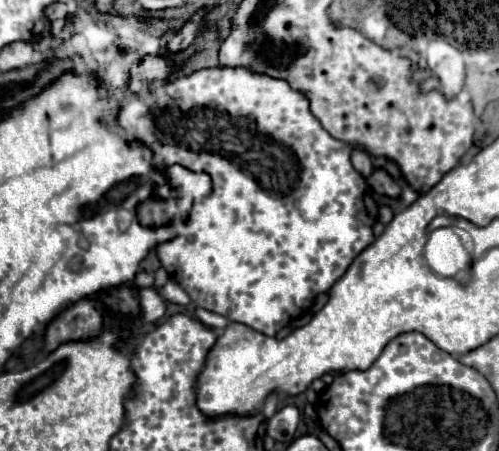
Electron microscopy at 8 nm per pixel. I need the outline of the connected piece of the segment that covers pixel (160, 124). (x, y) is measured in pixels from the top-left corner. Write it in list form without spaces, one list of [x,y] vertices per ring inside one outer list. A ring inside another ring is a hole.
[[[224,66],[201,69],[187,77],[167,81],[165,85],[159,85],[143,95],[127,99],[127,103],[123,103],[119,111],[119,127],[123,127],[127,139],[143,139],[147,143],[147,147],[153,151],[153,167],[163,169],[171,163],[179,163],[187,169],[207,171],[211,175],[213,193],[191,207],[189,221],[183,225],[181,235],[173,241],[161,243],[157,247],[157,255],[171,279],[187,291],[195,305],[219,313],[229,321],[247,323],[249,327],[255,327],[255,331],[263,331],[265,335],[277,335],[285,325],[289,325],[293,319],[297,319],[312,307],[317,295],[327,293],[333,287],[333,283],[345,275],[351,261],[373,241],[371,227],[377,221],[377,203],[367,189],[365,179],[351,165],[351,147],[347,147],[347,143],[339,143],[337,139],[333,139],[311,115],[307,97],[299,95],[297,91],[291,91],[291,87],[287,87],[287,83],[279,83],[279,79],[267,79],[267,75],[251,75],[251,71]]]

